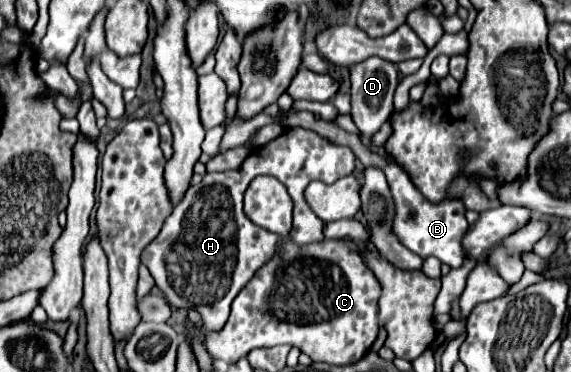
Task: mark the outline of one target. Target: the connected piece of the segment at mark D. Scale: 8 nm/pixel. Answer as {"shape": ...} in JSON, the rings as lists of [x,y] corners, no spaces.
{"shape":[[[369,57],[351,67],[351,117],[361,137],[373,137],[393,113],[393,93],[399,83],[399,71],[393,63],[379,57]]]}

